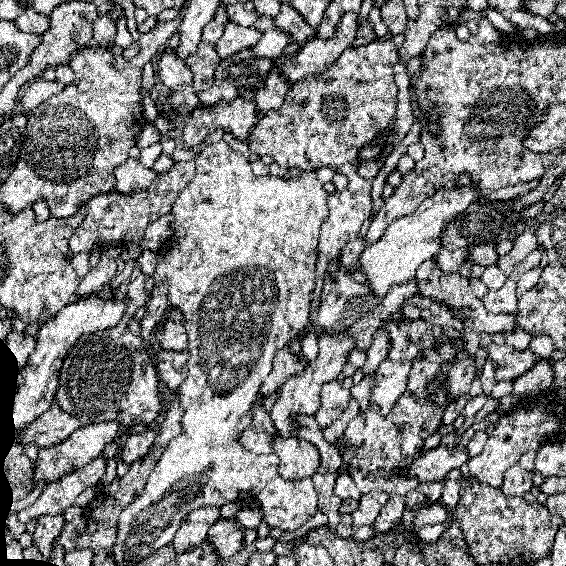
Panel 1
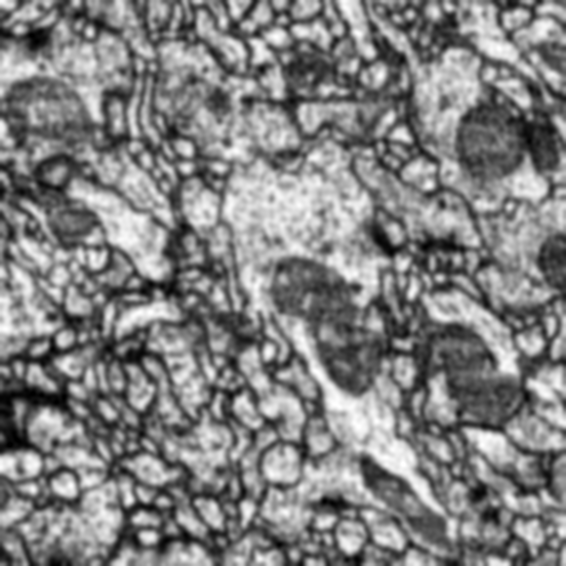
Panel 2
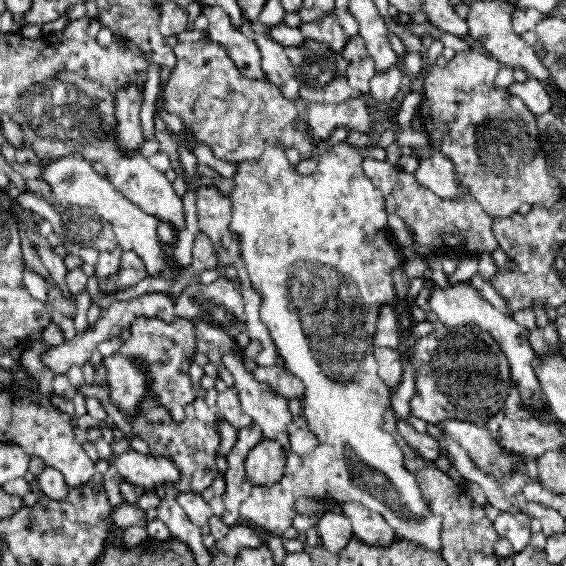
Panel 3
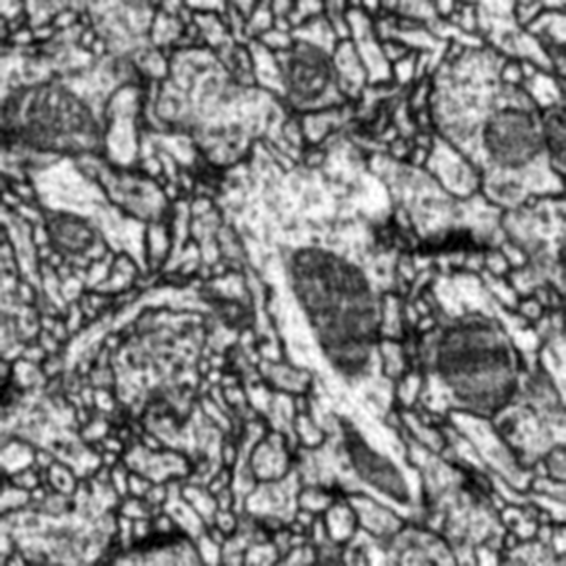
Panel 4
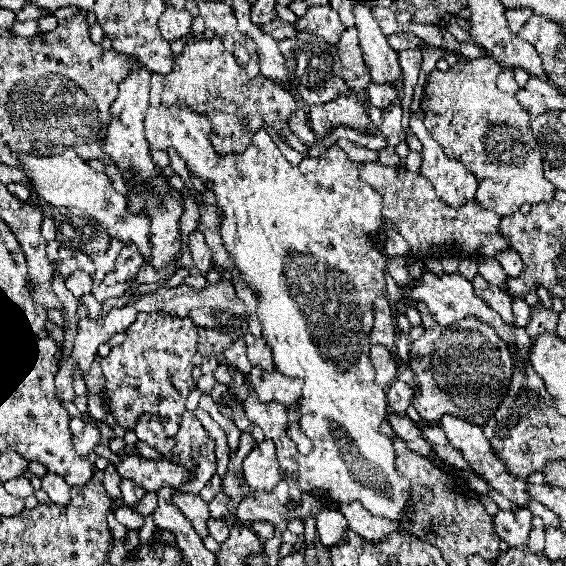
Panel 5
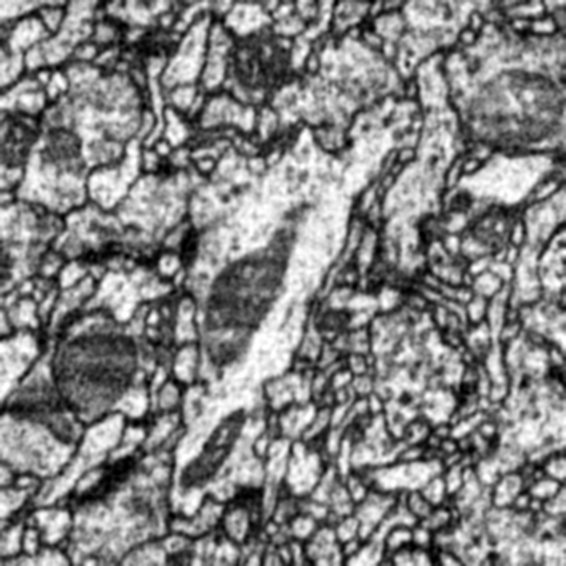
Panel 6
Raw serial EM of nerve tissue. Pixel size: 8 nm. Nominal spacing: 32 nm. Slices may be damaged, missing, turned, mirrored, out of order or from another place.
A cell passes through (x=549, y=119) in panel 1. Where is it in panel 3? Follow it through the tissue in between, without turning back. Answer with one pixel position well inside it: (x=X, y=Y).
(x=12, y=130)

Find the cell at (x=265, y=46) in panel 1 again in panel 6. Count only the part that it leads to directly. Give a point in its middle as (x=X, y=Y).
(x=287, y=28)

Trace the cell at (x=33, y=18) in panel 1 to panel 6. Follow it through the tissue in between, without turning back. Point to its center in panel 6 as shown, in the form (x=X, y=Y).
(x=51, y=16)

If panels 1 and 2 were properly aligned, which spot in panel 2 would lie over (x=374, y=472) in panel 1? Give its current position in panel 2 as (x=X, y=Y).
(x=205, y=475)

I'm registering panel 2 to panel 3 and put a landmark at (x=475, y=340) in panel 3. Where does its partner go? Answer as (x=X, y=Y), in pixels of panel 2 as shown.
(x=461, y=337)

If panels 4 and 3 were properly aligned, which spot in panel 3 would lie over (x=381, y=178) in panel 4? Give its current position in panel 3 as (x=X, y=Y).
(x=374, y=185)

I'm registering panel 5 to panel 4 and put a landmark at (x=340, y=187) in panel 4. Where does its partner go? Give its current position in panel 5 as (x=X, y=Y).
(x=333, y=194)

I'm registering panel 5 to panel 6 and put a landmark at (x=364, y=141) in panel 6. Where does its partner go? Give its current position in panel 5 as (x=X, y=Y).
(x=201, y=141)

